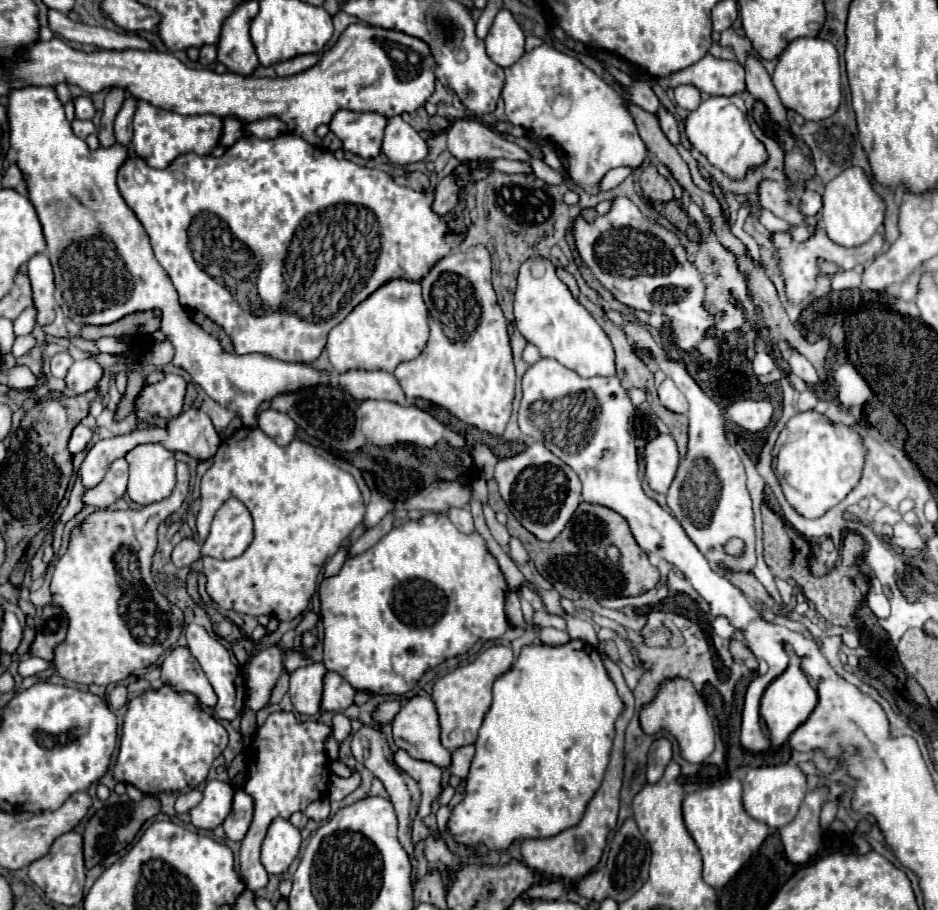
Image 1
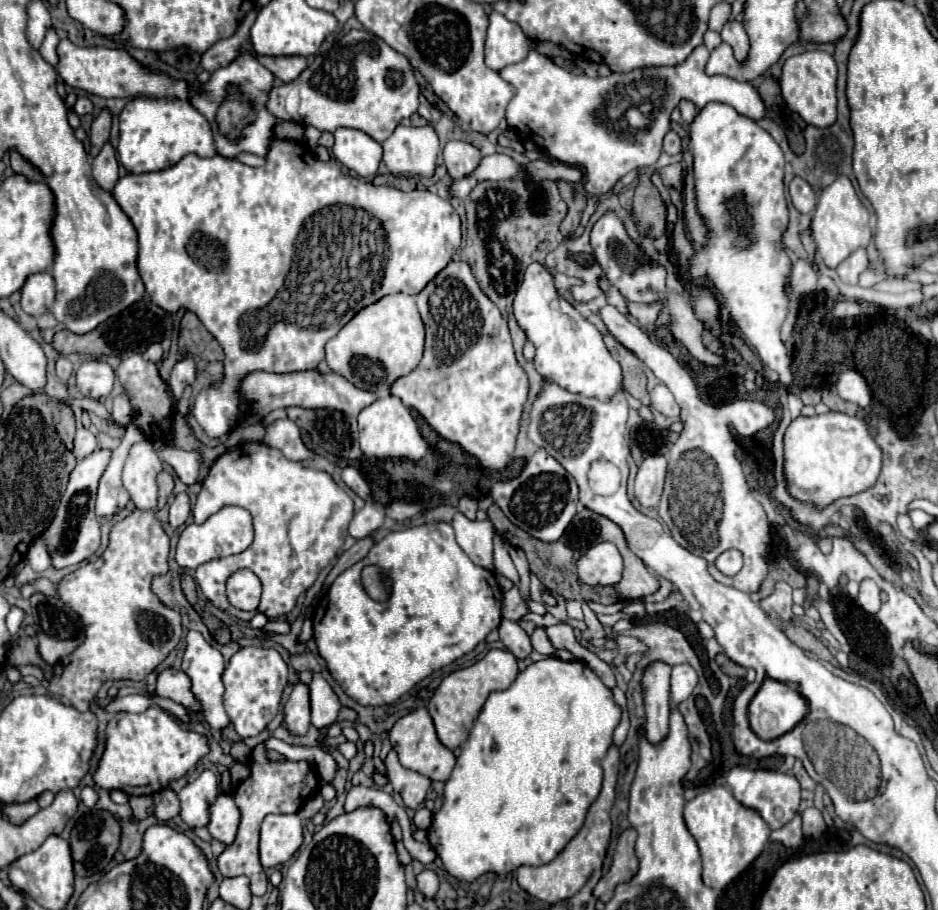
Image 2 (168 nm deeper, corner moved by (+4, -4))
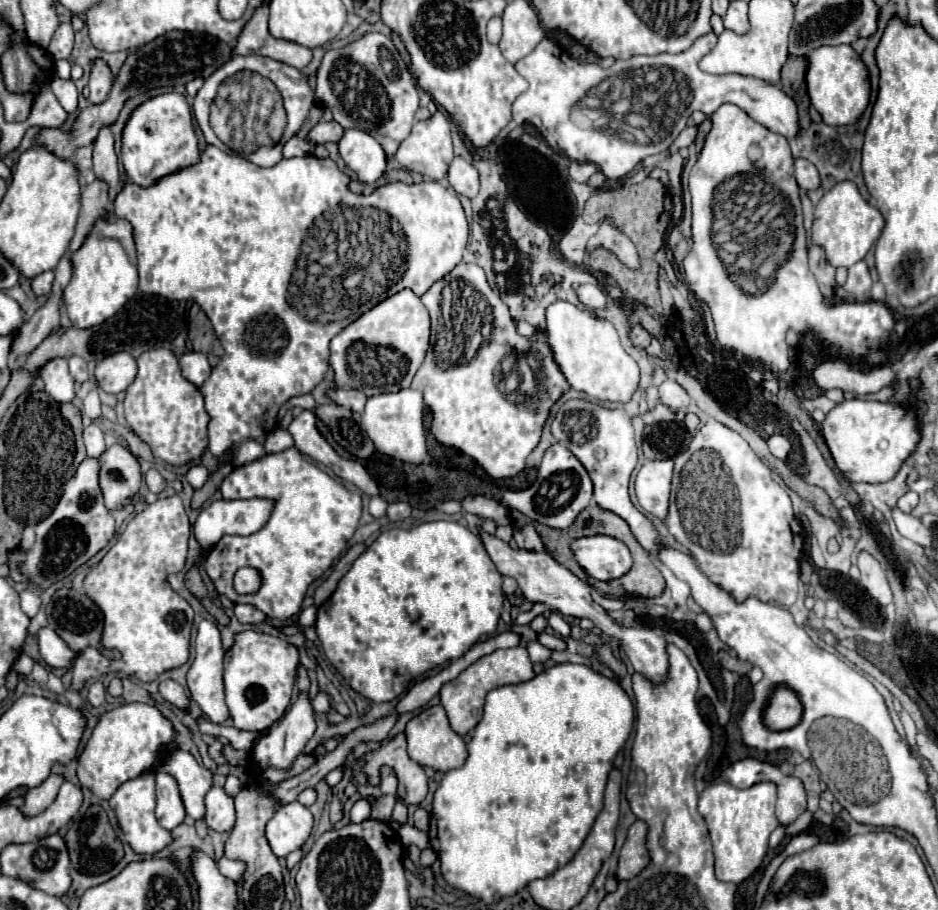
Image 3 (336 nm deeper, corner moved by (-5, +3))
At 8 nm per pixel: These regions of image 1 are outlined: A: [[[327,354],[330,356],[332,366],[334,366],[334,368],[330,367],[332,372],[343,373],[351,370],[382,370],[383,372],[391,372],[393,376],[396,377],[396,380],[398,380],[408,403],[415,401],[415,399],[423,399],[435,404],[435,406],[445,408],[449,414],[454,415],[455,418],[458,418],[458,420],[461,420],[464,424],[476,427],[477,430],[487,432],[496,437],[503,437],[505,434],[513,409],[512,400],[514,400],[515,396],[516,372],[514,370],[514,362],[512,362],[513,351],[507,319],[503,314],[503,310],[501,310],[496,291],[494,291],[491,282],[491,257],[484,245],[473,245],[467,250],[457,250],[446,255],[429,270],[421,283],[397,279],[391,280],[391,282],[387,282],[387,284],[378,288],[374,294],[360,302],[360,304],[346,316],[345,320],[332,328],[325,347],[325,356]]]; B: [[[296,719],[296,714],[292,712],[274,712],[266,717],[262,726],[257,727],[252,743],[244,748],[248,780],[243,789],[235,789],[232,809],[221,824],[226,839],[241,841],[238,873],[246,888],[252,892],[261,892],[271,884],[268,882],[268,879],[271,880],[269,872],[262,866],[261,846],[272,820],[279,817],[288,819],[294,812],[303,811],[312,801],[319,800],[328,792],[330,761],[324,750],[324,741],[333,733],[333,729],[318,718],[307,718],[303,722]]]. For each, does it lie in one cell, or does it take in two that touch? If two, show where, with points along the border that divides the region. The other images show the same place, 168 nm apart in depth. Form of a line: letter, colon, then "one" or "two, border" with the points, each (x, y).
A: two, border (421, 283), (421, 298), (428, 314), (428, 339), (415, 357), (403, 361), (393, 373)
B: two, border (242, 789), (251, 798), (253, 811), (251, 821), (241, 840)

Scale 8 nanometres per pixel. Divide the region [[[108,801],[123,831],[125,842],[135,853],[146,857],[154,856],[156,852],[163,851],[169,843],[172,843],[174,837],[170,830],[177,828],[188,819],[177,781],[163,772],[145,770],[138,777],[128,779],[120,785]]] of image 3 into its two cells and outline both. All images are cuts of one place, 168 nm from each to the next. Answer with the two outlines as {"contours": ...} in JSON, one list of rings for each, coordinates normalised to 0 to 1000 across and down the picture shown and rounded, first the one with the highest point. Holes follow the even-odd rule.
{"contours":[[[[155,846],[147,854],[136,856],[125,866],[115,880],[116,886],[123,892],[127,909],[131,913],[133,925],[144,937],[162,942],[166,936],[174,935],[186,923],[181,912],[172,909],[166,900],[166,848]]],[[[166,849],[166,900],[178,912],[189,910],[199,902],[195,879],[189,858],[178,849]]]]}

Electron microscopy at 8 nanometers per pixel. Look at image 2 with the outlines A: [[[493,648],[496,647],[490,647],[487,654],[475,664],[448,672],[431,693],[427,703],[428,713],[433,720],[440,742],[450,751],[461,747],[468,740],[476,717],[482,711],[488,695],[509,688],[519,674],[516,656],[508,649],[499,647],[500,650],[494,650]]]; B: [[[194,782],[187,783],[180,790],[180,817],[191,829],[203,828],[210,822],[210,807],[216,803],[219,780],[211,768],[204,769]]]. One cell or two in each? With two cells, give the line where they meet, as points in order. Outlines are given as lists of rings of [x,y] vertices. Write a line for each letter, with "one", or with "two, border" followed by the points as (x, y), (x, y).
A: one
B: one

